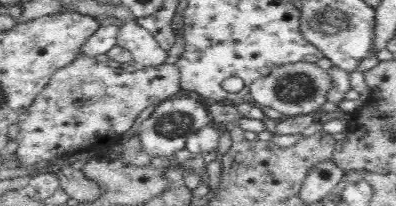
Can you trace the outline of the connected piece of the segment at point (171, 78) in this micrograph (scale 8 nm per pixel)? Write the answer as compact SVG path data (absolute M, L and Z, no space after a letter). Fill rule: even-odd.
M80 53L74 63L58 70L51 77L47 86L35 97L35 101L31 103L27 111L23 115L19 115L19 121L16 123L19 126L19 135L16 137L19 149L16 155L23 162L22 171L29 172L40 161L49 161L82 151L91 150L99 153L110 149L117 144L118 140L122 139L127 131L131 130L137 117L144 109L173 99L181 91L179 79L179 68L174 64L163 63L162 65L150 66L146 69L140 68L139 71L129 73L129 71L124 71L123 68L117 67L117 69L113 69L106 63L97 62L95 58L86 57L83 56L83 53ZM87 77L99 79L103 83L103 91L105 93L97 101L93 101L89 105L83 105L81 101L73 101L73 99L69 101L67 99L69 97L67 95L69 93L67 91L67 83L69 81L81 81L83 83Z

